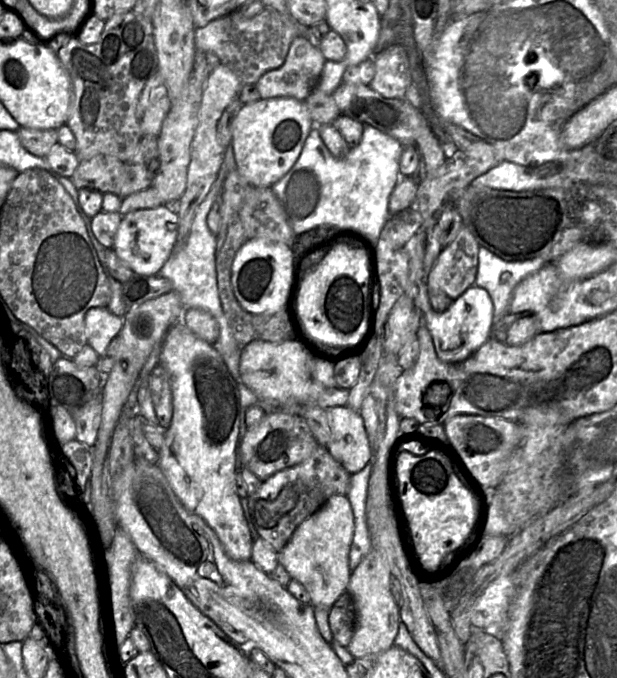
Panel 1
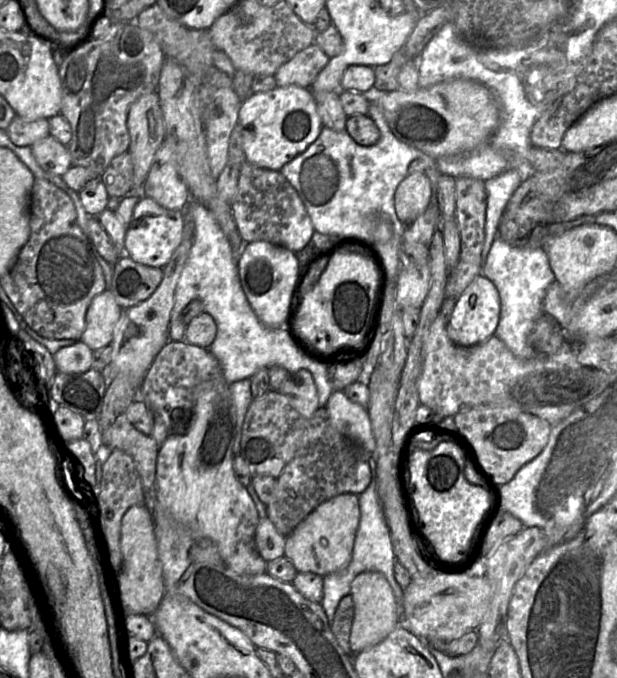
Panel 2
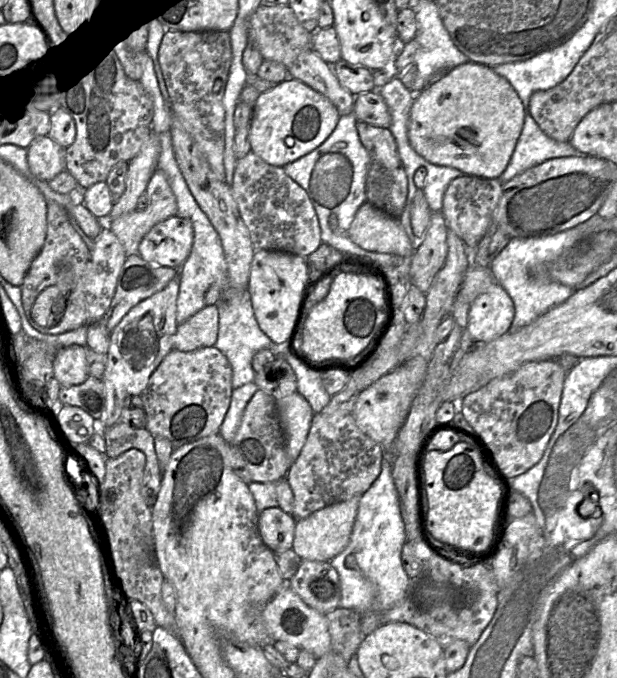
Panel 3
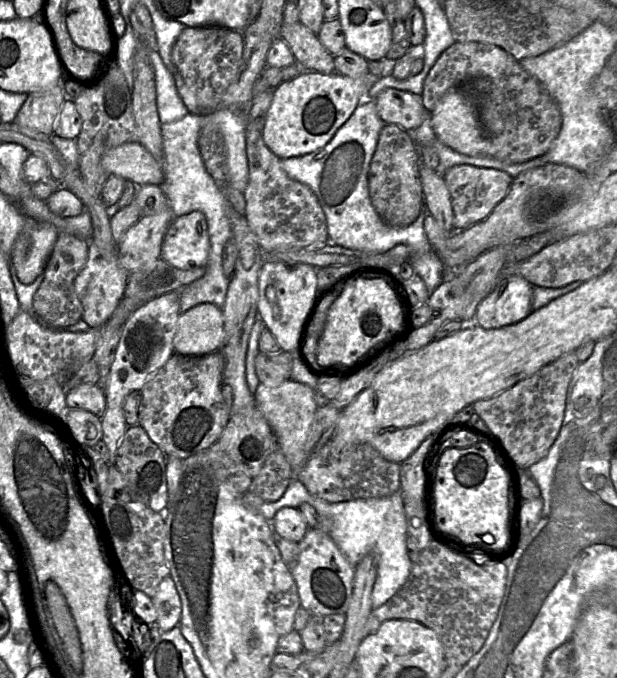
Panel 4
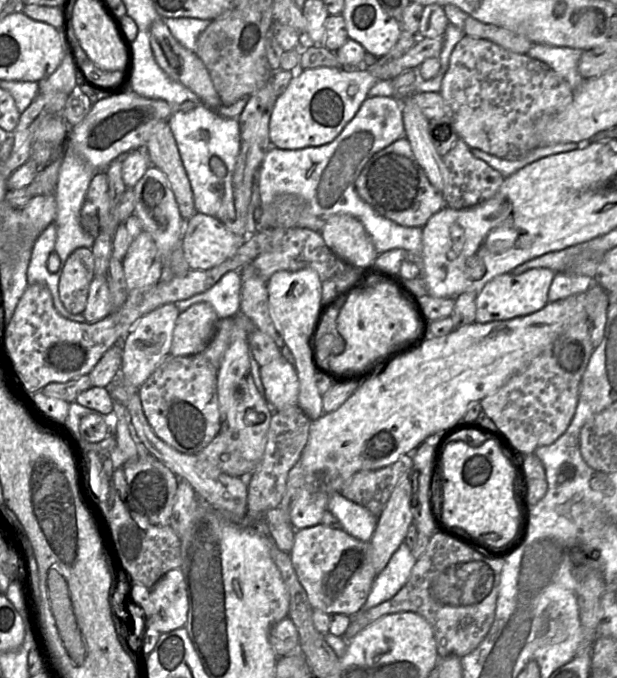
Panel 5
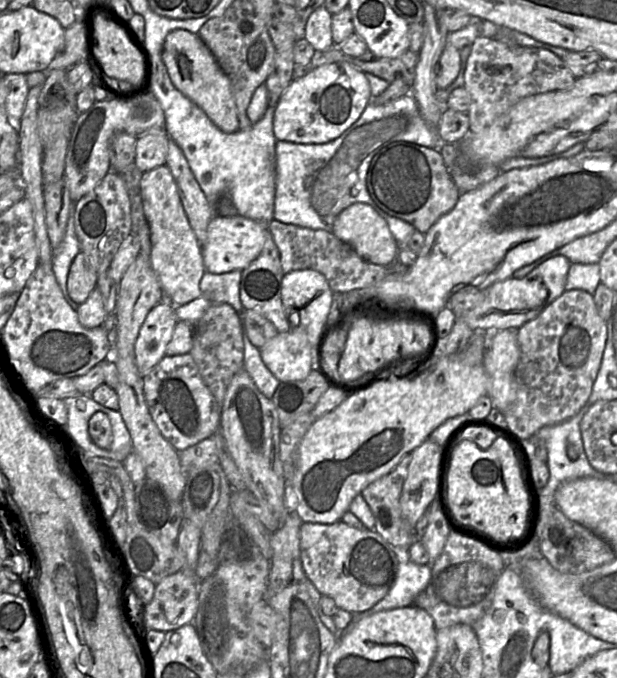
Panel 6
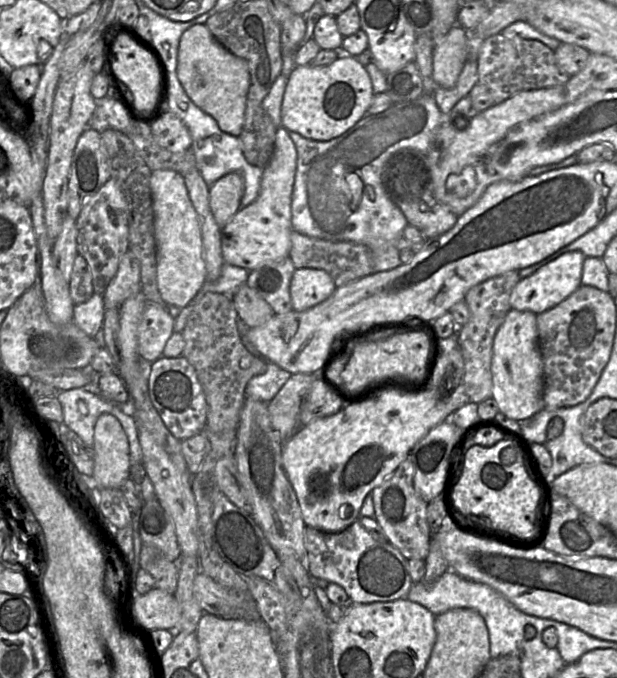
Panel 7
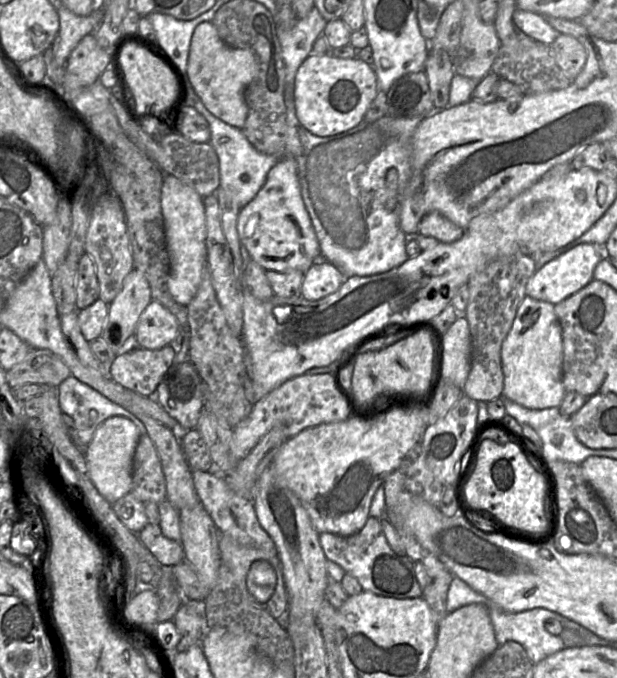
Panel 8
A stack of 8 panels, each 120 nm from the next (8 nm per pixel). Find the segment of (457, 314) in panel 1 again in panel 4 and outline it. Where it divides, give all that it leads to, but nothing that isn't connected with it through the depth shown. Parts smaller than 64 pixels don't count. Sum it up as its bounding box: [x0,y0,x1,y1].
[473,276,533,329]

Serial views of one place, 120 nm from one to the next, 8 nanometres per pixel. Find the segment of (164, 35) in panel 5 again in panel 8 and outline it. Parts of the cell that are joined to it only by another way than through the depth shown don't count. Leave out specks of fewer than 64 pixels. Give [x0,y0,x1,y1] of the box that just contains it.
[187,22,257,129]

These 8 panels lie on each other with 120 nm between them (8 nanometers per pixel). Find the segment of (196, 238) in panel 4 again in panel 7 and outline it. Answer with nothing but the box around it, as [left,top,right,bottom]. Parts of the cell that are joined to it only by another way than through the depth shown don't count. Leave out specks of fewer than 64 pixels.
[221,126,296,271]

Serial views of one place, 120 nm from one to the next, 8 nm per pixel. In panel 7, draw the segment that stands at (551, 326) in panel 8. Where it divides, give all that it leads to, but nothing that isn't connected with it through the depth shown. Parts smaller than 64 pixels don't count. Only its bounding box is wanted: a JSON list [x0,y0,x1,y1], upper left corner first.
[492,309,545,421]

